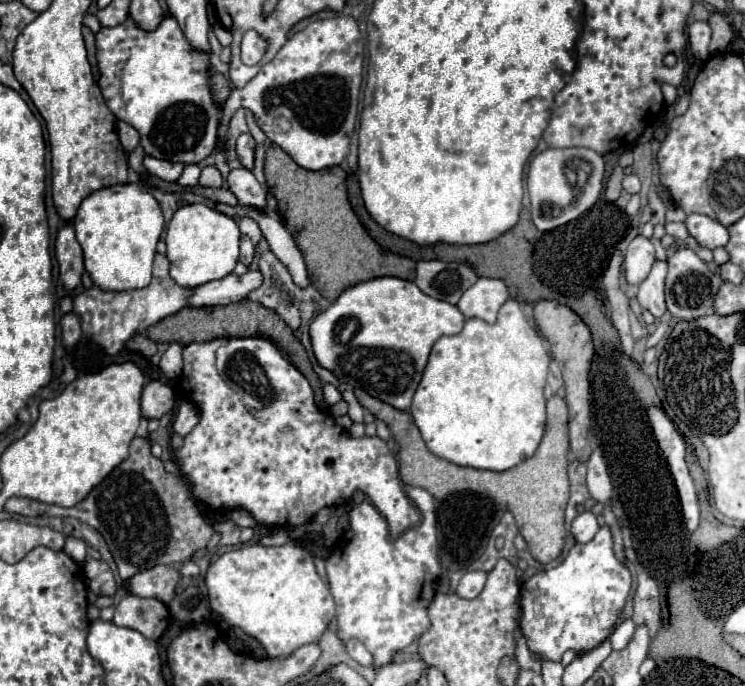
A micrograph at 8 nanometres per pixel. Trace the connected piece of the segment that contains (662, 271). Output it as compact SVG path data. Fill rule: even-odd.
M655 261L649 277L639 285L637 301L643 309L647 309L653 317L663 317L665 307L665 275L667 275L667 263Z

